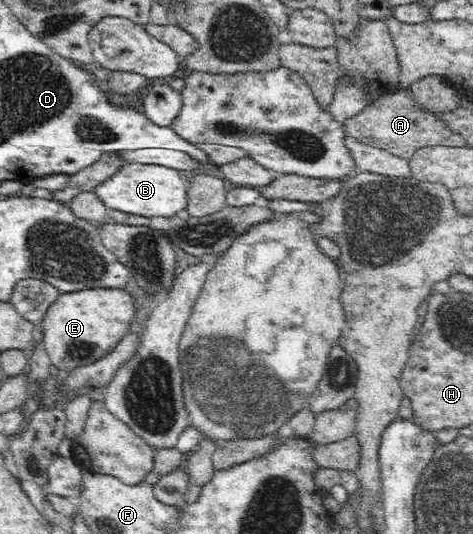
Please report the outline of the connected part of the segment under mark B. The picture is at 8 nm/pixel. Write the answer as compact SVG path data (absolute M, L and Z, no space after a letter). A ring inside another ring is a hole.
M126 163L94 189L104 204L146 218L173 217L188 206L188 179L179 170L155 164Z

